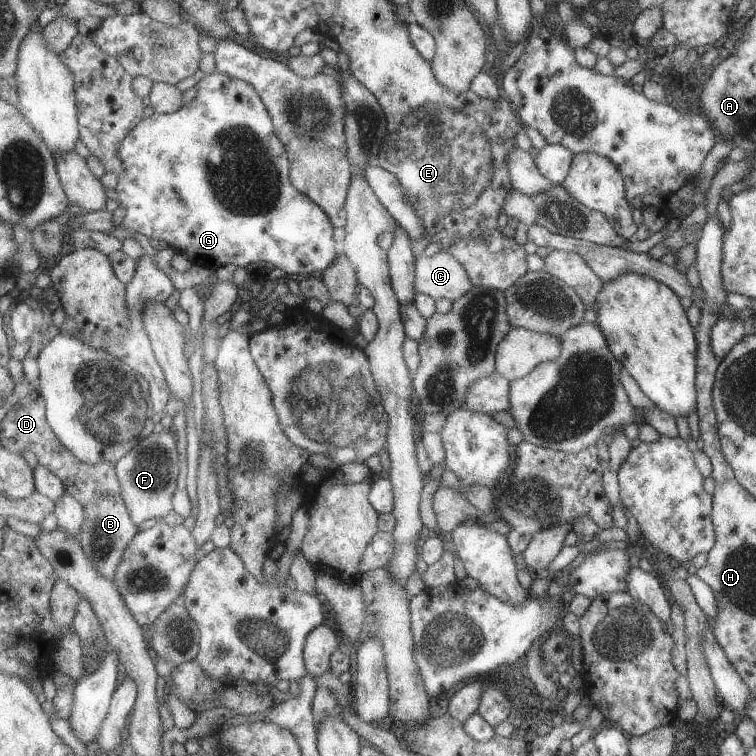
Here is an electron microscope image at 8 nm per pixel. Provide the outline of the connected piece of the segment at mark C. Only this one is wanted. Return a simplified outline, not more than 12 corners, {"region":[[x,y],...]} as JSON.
{"region":[[444,250],[415,258],[415,293],[455,302],[473,288]]}

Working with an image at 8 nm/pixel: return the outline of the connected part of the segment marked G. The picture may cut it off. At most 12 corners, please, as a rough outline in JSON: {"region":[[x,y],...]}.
{"region":[[249,82],[119,148],[123,227],[191,263],[339,258]]}

